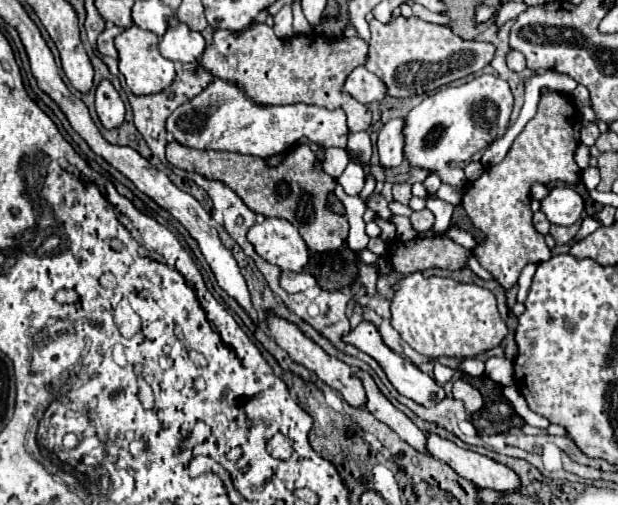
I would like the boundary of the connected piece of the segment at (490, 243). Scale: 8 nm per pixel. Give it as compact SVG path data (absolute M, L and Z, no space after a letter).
M543 91L535 117L517 135L505 159L497 165L485 167L481 177L467 181L463 187L461 205L473 225L485 233L485 241L471 253L505 291L513 289L527 263L543 263L551 257L543 235L537 233L531 223L531 185L549 185L555 181L575 185L579 181L581 171L573 159L581 127L577 115L577 107L567 95L559 91Z

